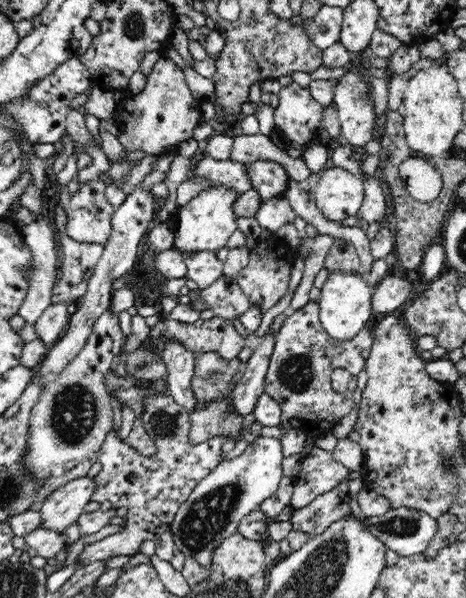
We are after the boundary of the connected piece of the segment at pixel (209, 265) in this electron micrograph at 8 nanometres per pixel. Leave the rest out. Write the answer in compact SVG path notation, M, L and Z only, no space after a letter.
M172 245L172 250L178 250L187 265L187 276L196 282L199 289L206 289L214 283L223 273L223 261L216 256L214 251L202 249L202 251L182 251Z

